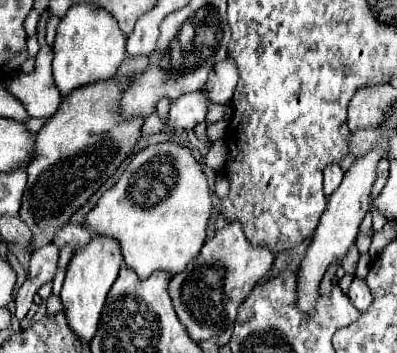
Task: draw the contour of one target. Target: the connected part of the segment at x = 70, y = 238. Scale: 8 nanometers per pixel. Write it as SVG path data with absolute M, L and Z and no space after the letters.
M66 222L60 232L54 238L54 246L60 250L64 246L70 246L72 250L80 250L90 242L90 232L84 226L74 226L70 222Z

